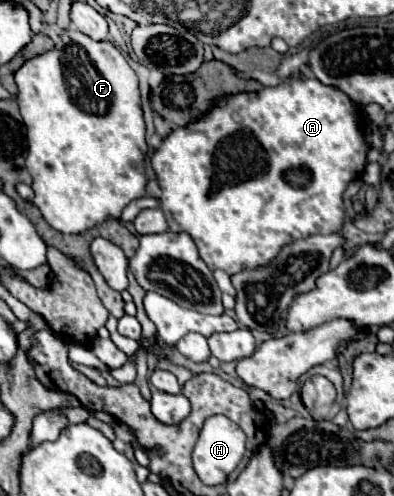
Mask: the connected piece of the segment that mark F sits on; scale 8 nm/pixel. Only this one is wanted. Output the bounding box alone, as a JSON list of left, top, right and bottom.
[16,29,146,233]

